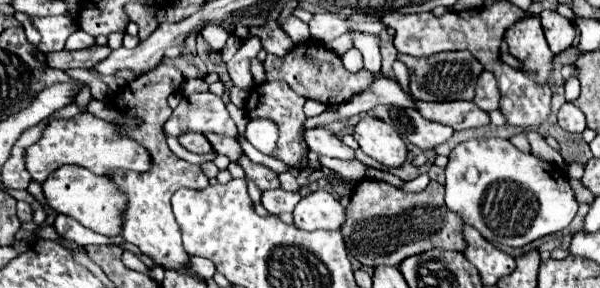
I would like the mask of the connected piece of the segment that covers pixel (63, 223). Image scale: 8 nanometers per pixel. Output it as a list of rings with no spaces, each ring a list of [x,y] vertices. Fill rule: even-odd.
[[[59,214],[59,216],[55,218],[55,224],[53,224],[53,226],[55,226],[55,230],[57,230],[61,236],[65,236],[65,238],[69,238],[69,240],[81,244],[81,246],[89,246],[89,244],[116,244],[111,238],[99,236],[97,232],[91,232],[91,230],[83,228],[79,222],[75,222],[73,218],[67,218],[67,216],[63,216],[63,214]]]

